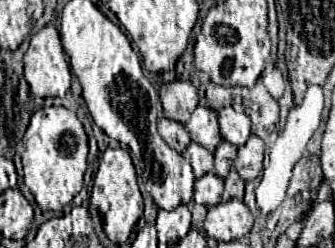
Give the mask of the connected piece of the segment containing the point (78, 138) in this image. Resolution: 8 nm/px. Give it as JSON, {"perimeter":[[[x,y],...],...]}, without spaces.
{"perimeter":[[[65,106],[39,108],[31,116],[31,122],[23,136],[23,146],[25,152],[21,154],[21,160],[25,186],[31,190],[35,202],[43,210],[61,210],[83,186],[89,152],[83,124],[77,120],[77,114],[73,110],[67,110]]]}

